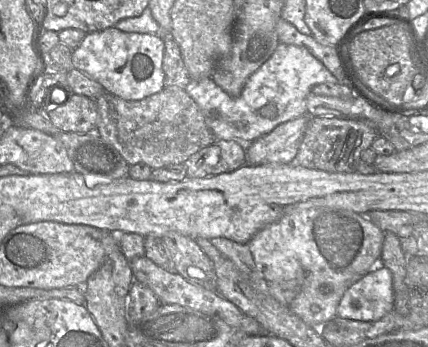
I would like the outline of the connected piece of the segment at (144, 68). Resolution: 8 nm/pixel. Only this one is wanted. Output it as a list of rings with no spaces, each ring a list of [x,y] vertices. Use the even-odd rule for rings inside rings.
[[[115,26],[87,33],[81,44],[72,50],[73,67],[98,81],[105,91],[124,100],[139,101],[165,88],[163,71],[164,38],[161,34],[123,32]]]

